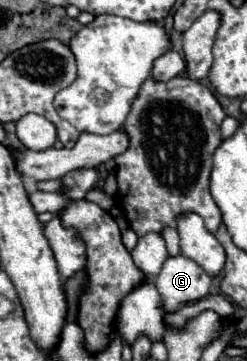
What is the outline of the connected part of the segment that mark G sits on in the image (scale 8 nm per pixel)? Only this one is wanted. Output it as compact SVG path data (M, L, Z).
M184 255L168 257L162 265L162 271L154 277L154 285L162 295L166 311L176 311L184 303L206 297L210 283L212 279L208 277L208 273L204 273L204 269L196 265L196 261Z

